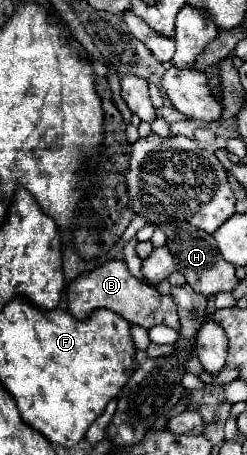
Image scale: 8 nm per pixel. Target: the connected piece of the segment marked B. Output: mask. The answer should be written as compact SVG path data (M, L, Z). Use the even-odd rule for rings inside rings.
M118 259L106 261L106 263L98 265L96 269L78 275L66 287L66 305L68 305L68 311L78 319L84 319L94 309L106 307L106 309L112 309L118 315L126 317L132 325L140 325L144 329L150 329L154 325L166 325L166 327L180 331L180 321L178 321L178 313L176 313L176 305L174 305L172 297L158 293L156 287L134 277L128 271L126 263L118 261Z

